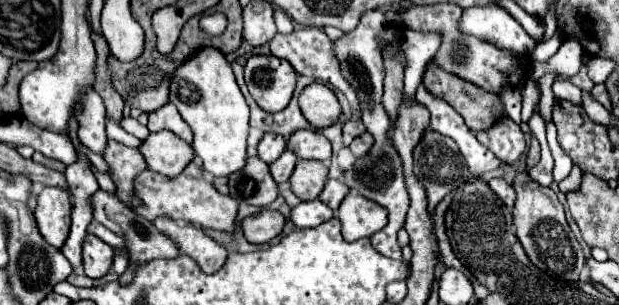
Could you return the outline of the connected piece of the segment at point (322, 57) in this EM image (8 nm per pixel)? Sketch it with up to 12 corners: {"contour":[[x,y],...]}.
{"contour":[[324,30],[276,34],[272,56],[338,88],[360,118],[358,94],[340,72]]}

